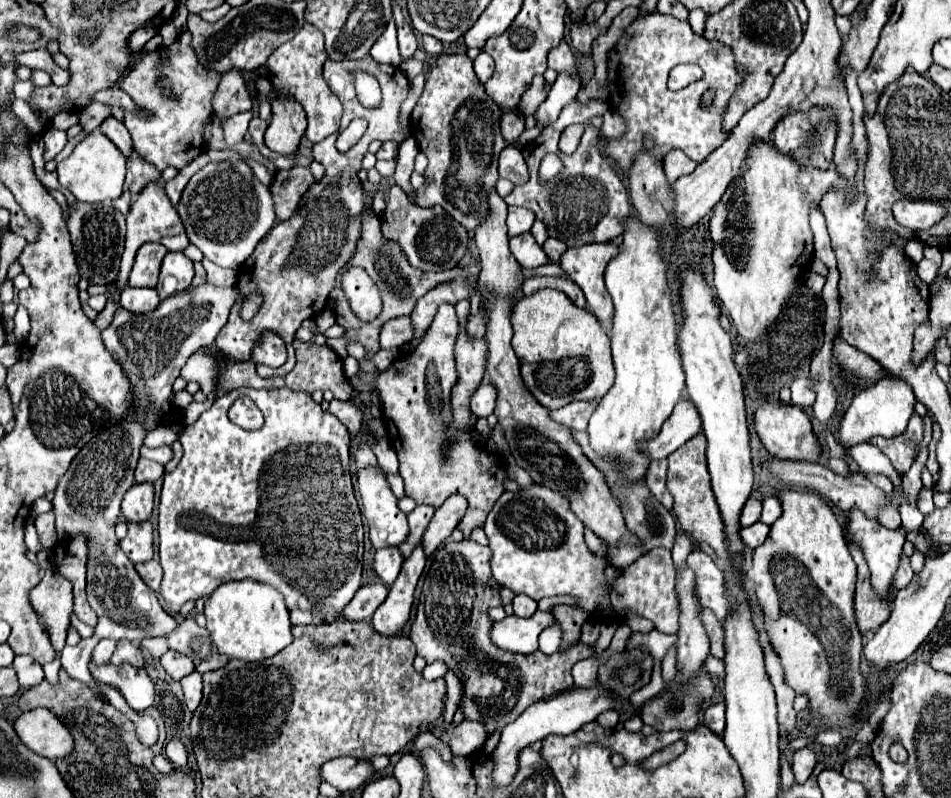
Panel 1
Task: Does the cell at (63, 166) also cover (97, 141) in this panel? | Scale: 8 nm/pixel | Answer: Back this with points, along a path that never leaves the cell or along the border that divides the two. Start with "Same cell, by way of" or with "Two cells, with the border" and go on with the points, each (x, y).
Same cell, by way of (83, 153)

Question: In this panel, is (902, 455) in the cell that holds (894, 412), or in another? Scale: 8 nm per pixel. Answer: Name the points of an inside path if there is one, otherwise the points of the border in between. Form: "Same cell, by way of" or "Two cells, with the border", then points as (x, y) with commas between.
Two cells, with the border (870, 442), (870, 439), (873, 439), (875, 436), (894, 438), (902, 435), (908, 428), (909, 420), (915, 413)

